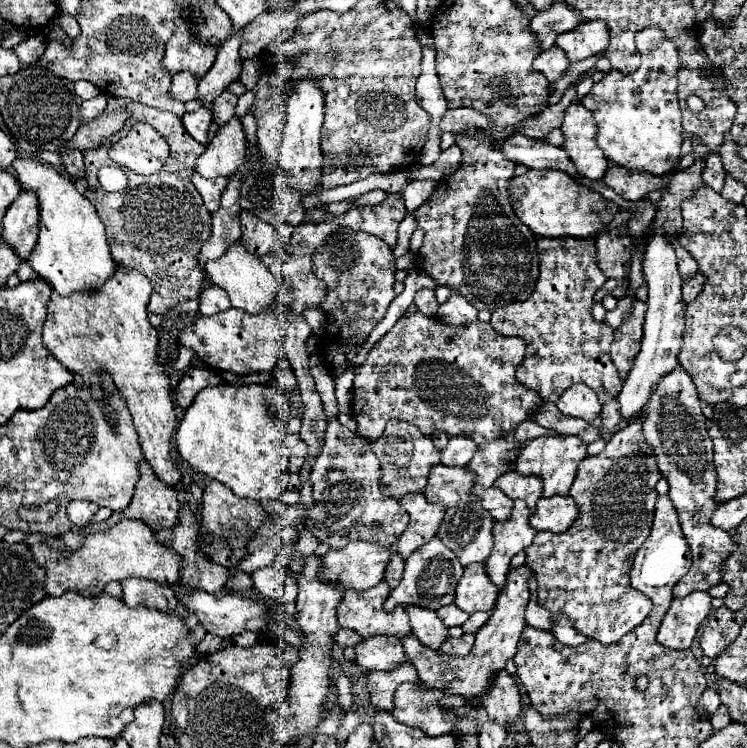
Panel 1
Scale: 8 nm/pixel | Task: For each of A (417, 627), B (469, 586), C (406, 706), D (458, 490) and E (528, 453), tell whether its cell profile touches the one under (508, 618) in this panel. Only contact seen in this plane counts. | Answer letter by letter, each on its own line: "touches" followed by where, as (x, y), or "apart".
A: touches (422, 643)
B: touches (495, 601)
C: touches (425, 686)
D: apart
E: apart

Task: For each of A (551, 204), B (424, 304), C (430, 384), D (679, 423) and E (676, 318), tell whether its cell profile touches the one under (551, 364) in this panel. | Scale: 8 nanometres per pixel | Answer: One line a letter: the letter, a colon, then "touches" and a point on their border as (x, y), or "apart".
A: touches (583, 238)
B: apart
C: touches (522, 360)
D: apart
E: touches (621, 387)

